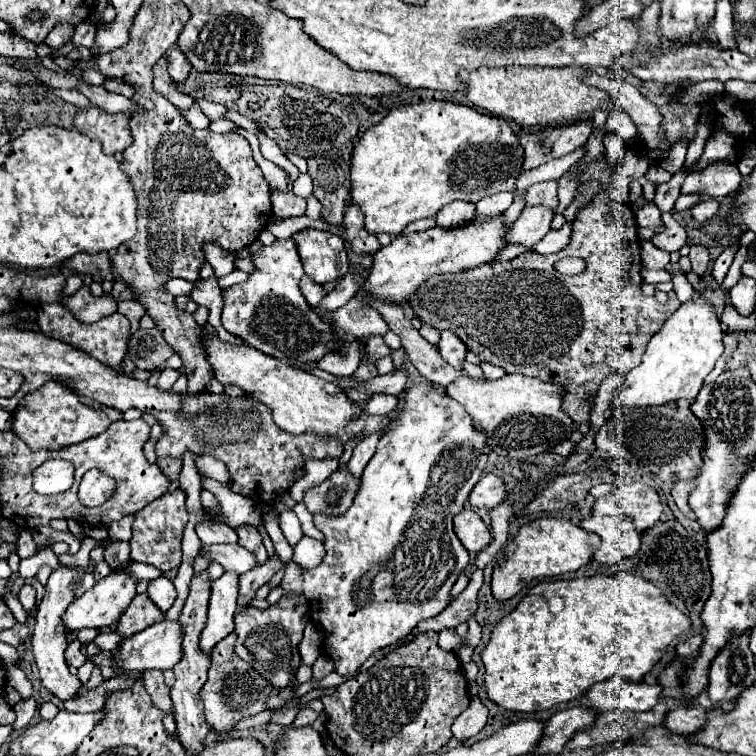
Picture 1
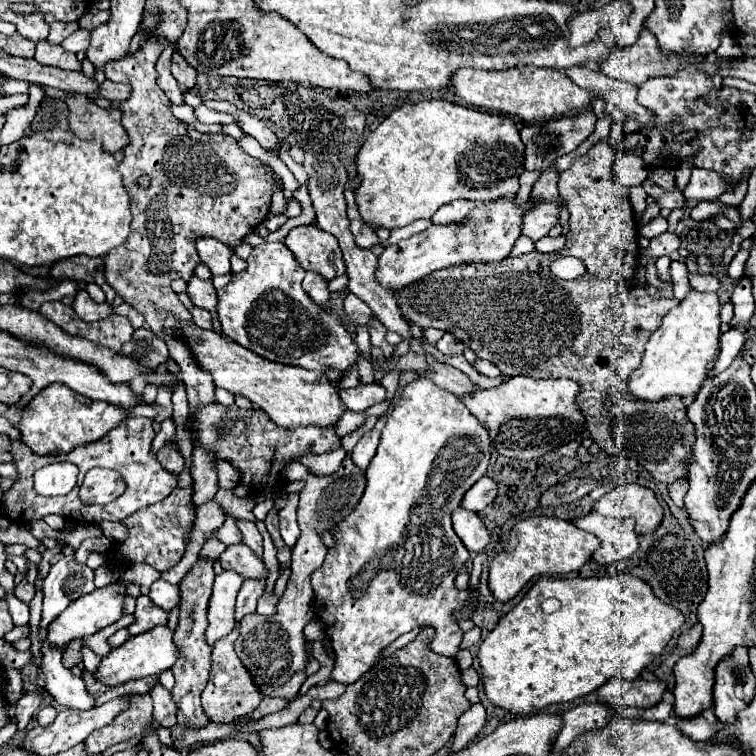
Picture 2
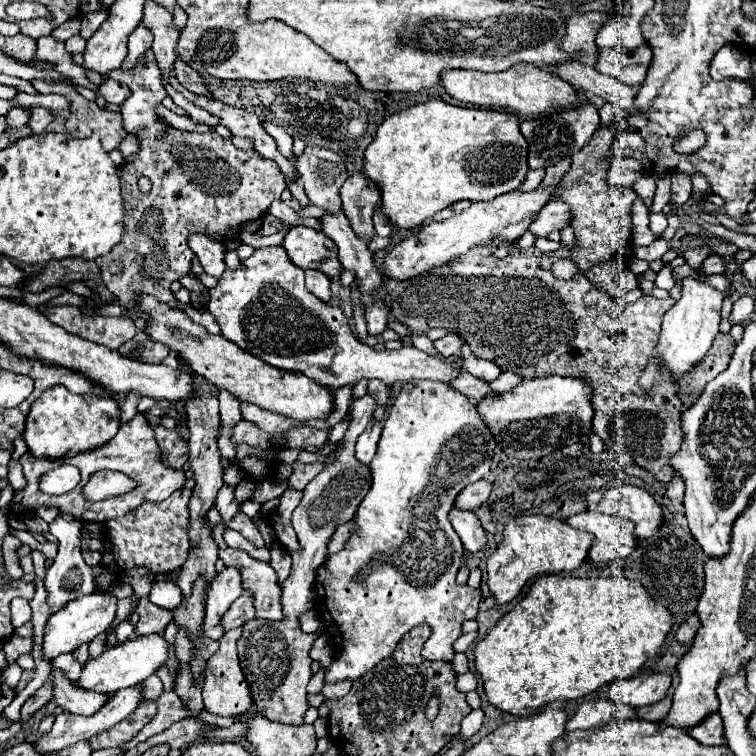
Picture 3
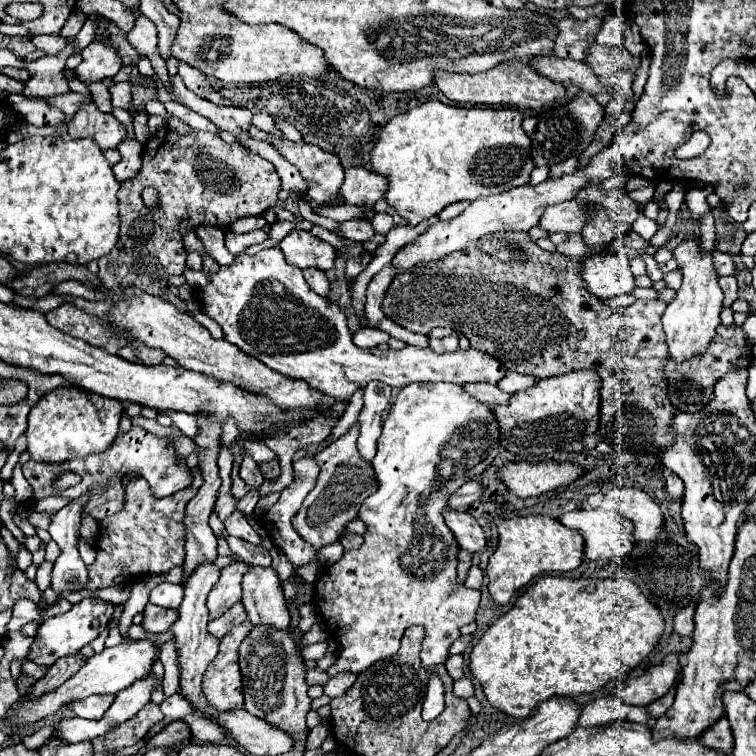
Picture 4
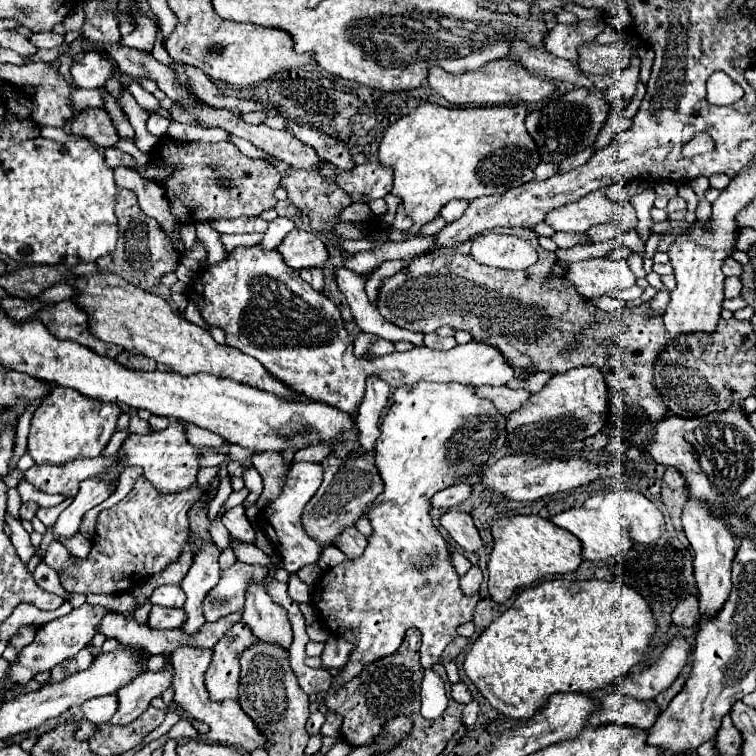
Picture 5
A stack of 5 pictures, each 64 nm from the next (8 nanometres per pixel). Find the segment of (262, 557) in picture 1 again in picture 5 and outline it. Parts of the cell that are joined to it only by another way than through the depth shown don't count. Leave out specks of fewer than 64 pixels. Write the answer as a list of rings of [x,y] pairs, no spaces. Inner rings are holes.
[[[234,506],[232,510],[228,510],[224,516],[222,516],[222,524],[228,528],[228,532],[240,540],[240,542],[254,542],[254,530],[244,514],[244,508],[242,506]]]

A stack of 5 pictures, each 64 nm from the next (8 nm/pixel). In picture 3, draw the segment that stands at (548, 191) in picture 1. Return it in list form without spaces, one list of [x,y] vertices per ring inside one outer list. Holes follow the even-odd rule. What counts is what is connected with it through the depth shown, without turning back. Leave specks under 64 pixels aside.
[[[568,158],[568,160],[560,160],[560,162],[554,164],[554,166],[548,166],[548,168],[546,168],[546,176],[544,176],[544,180],[540,182],[540,188],[556,186],[556,184],[560,182],[560,176],[564,176],[564,172],[568,172],[568,164],[570,164],[570,158]]]

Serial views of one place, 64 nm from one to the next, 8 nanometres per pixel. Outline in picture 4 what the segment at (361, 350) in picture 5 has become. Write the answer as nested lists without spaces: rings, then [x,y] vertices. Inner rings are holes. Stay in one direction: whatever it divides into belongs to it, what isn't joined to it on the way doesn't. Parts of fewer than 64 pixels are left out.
[[[360,328],[353,334],[353,342],[360,348],[374,348],[381,343],[387,343],[391,336],[378,329]]]

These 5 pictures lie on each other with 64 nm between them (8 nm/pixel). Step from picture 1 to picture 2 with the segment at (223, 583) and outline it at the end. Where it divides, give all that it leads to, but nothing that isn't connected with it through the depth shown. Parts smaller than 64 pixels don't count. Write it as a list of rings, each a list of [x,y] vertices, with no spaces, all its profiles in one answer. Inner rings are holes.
[[[224,570],[222,574],[216,576],[212,598],[208,604],[208,622],[210,624],[206,630],[206,642],[210,646],[214,646],[216,640],[220,640],[222,636],[226,636],[234,630],[234,626],[236,626],[234,602],[236,602],[236,594],[238,594],[242,582],[244,582],[244,578],[232,570]]]

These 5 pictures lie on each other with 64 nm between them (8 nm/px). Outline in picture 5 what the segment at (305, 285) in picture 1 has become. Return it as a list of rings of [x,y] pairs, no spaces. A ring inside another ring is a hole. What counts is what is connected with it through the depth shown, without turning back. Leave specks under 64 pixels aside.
[[[304,268],[300,272],[300,276],[318,292],[324,290],[324,274],[322,274],[322,268]]]

